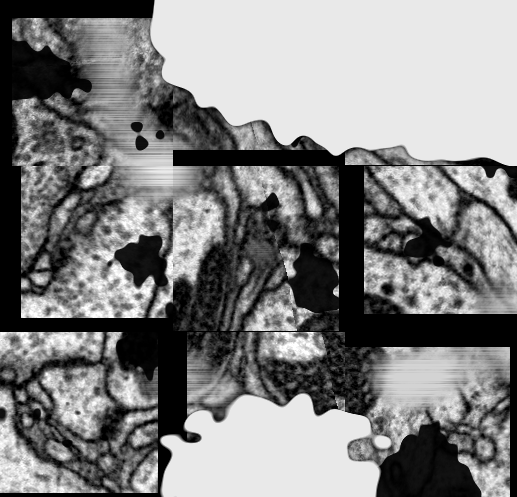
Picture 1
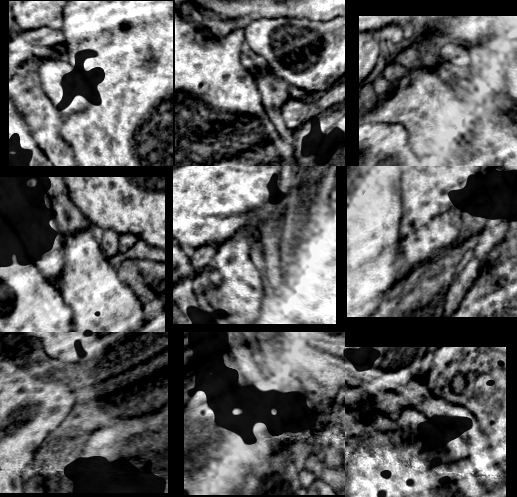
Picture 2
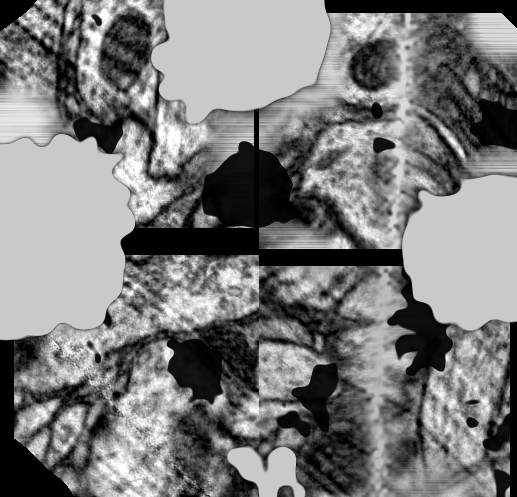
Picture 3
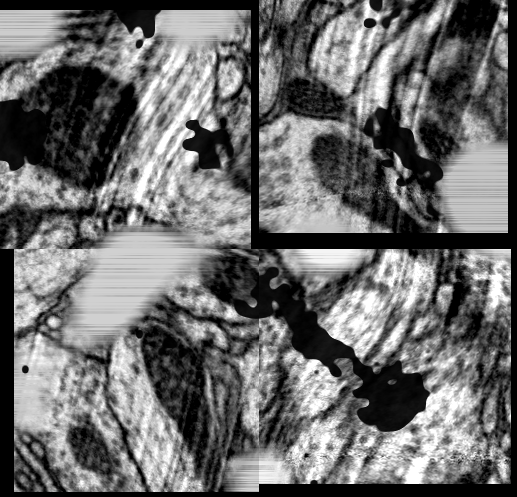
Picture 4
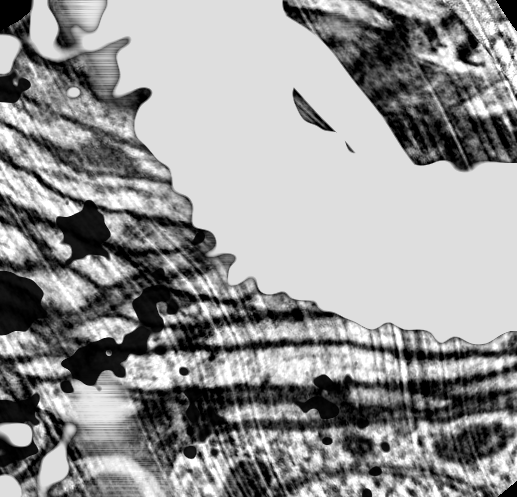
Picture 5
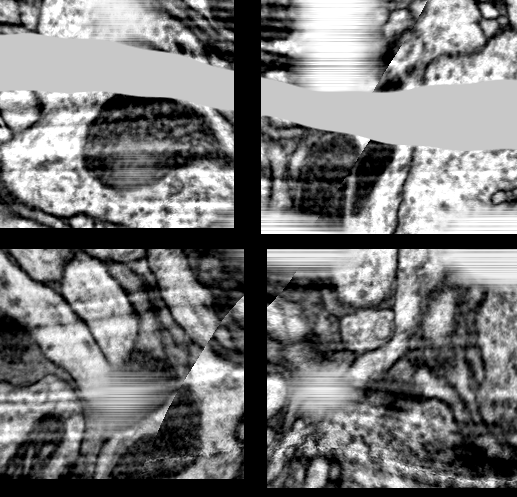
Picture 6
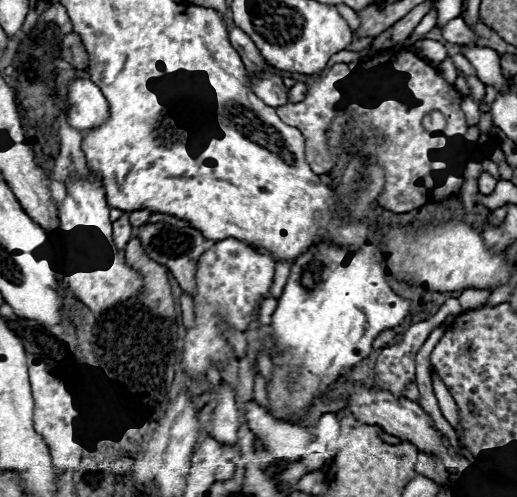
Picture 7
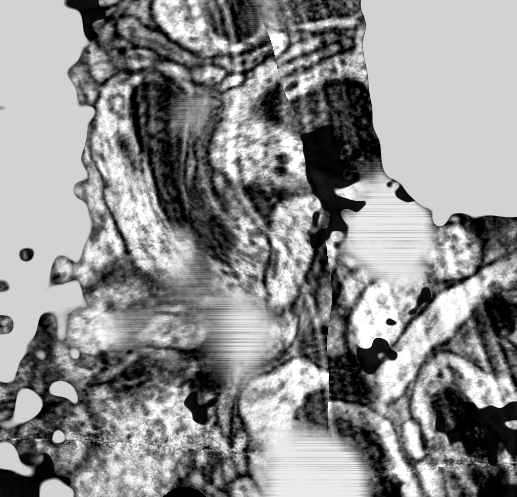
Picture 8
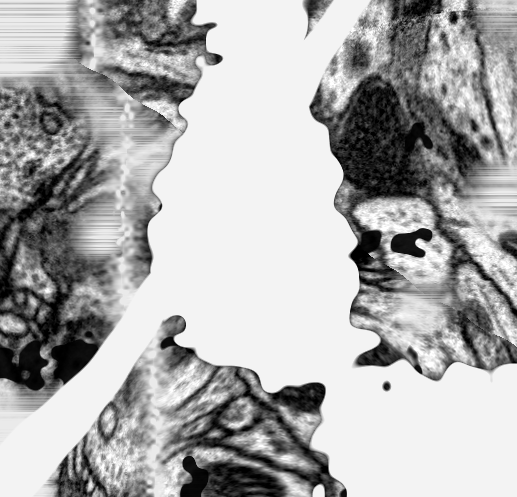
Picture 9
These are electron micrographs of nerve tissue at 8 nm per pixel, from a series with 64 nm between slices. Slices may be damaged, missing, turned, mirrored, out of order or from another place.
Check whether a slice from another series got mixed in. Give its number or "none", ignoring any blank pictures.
5

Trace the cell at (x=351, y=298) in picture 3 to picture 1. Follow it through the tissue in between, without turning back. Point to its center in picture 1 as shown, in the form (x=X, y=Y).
(x=392, y=242)

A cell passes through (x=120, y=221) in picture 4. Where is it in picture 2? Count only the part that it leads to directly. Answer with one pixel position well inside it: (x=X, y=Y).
(x=110, y=244)

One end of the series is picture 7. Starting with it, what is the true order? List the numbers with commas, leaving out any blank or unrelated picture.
7, 9, 2, 1, 6, 8, 4, 3

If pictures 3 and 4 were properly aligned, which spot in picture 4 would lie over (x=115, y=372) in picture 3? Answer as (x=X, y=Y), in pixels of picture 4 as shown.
(x=495, y=436)

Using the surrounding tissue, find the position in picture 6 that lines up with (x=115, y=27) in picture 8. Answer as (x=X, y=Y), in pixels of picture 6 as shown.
(x=386, y=14)

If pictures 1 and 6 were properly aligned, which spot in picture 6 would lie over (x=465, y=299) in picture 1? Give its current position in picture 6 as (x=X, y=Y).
(x=36, y=185)

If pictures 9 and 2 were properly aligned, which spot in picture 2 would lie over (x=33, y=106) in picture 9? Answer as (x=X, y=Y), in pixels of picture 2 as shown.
(x=478, y=407)

